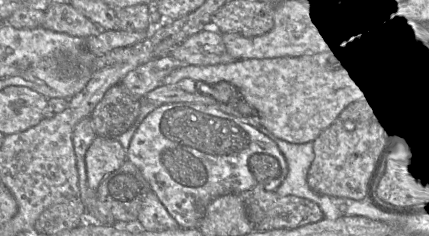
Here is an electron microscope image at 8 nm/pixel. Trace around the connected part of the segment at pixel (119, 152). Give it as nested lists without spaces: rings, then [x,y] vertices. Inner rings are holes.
[[[96,135],[86,153],[87,183],[96,191],[104,177],[126,160],[126,150],[117,138]]]

